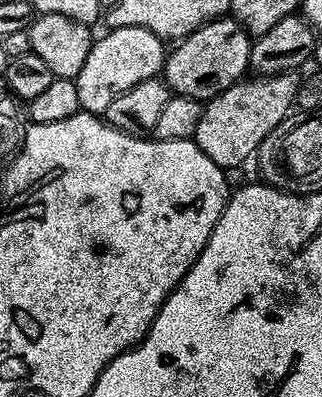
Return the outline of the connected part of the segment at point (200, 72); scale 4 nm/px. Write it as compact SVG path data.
M231 16L216 18L198 26L188 38L182 39L175 51L166 55L161 77L171 89L172 95L206 100L216 98L225 88L235 85L248 73L251 65L253 38L241 23Z

